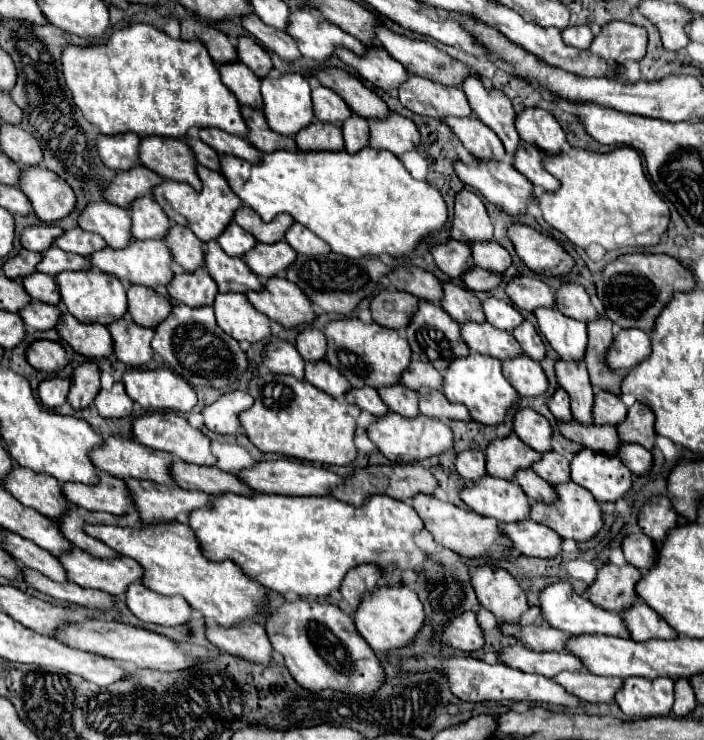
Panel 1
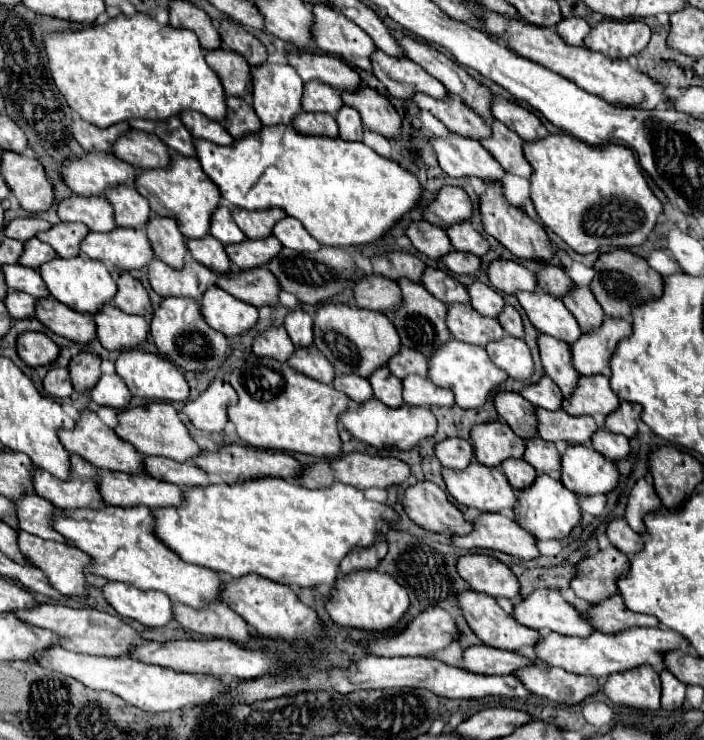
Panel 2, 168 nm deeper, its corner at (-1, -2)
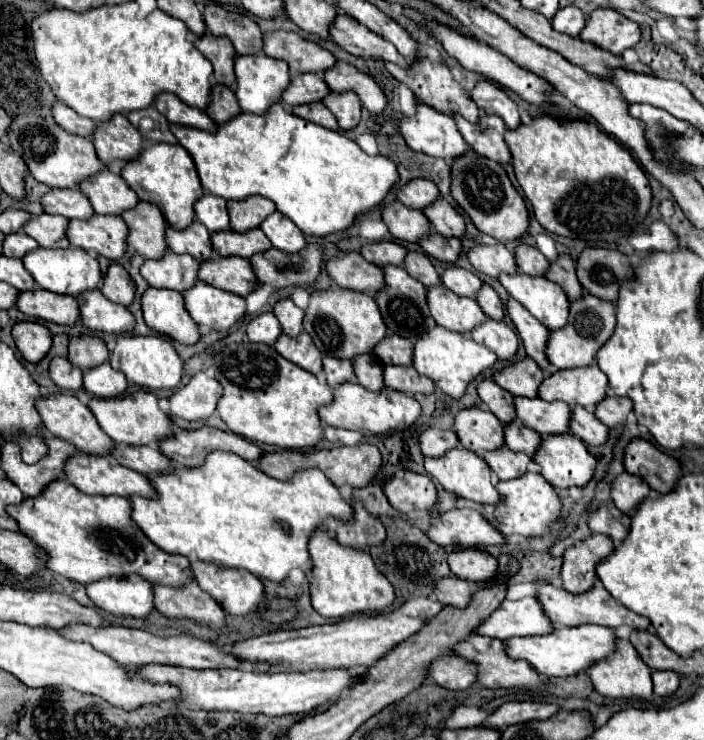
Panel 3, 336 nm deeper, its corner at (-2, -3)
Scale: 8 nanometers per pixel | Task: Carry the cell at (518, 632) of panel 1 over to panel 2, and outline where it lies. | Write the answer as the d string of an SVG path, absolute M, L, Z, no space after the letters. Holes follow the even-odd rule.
M467 589L457 595L457 601L459 601L461 613L467 619L469 627L489 647L519 651L519 649L531 649L533 643L537 643L537 639L539 639L539 631L529 631L529 627L521 627L519 623L513 623L513 619L509 619L509 615L495 603L495 599L491 595Z

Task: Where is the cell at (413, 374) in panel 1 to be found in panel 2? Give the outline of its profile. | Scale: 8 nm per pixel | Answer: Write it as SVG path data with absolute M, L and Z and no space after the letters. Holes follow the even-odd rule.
M401 345L401 349L393 355L393 359L387 361L387 367L389 367L389 371L391 371L395 377L399 377L399 379L403 379L405 375L411 375L411 373L421 375L421 377L427 375L427 359L425 359L419 351L407 349L407 347L403 347L403 345Z

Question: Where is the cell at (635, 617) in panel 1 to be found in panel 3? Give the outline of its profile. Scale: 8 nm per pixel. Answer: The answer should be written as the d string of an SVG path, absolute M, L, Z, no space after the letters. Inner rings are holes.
M596 582L596 586L590 592L584 594L570 594L566 590L558 590L552 584L544 584L540 588L538 600L546 612L546 616L556 624L556 626L582 626L582 624L600 624L600 626L608 626L608 628L618 628L618 626L630 626L636 630L648 630L650 620L646 620L644 616L638 616L634 612L630 612L628 608L624 608L622 604L618 604L610 592L606 592L606 588Z

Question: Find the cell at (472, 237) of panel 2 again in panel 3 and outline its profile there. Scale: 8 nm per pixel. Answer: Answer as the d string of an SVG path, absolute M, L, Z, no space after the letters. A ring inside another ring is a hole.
M440 198L434 204L430 204L424 210L424 214L426 214L426 218L430 220L430 224L434 226L434 230L440 236L446 236L446 238L464 238L464 234L466 234L464 218L444 198Z

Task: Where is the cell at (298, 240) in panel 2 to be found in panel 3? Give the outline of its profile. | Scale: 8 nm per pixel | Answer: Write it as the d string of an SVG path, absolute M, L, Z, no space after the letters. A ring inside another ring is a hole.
M274 212L270 214L262 224L260 224L262 232L270 238L272 246L284 252L298 252L302 248L306 248L308 240L302 234L302 230L290 220L286 218L282 212Z

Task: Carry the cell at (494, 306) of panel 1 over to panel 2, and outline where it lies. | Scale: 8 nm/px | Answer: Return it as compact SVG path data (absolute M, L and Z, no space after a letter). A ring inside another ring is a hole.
M481 281L469 283L467 293L469 293L471 307L477 309L481 315L487 315L493 319L497 319L497 315L501 313L501 307L505 305L503 297L495 289L491 289L489 285L485 285Z

